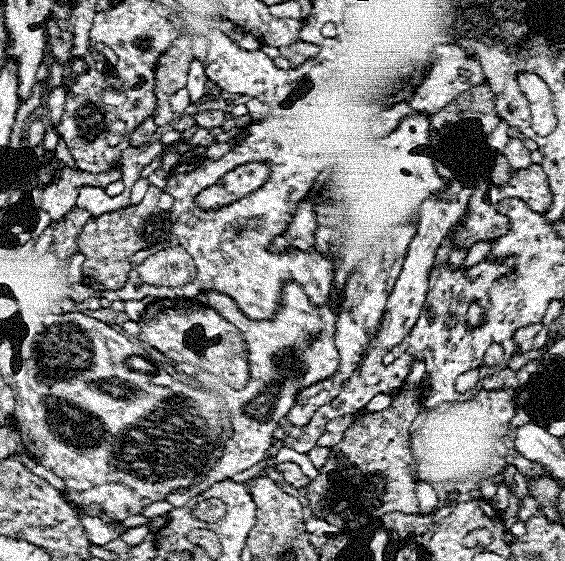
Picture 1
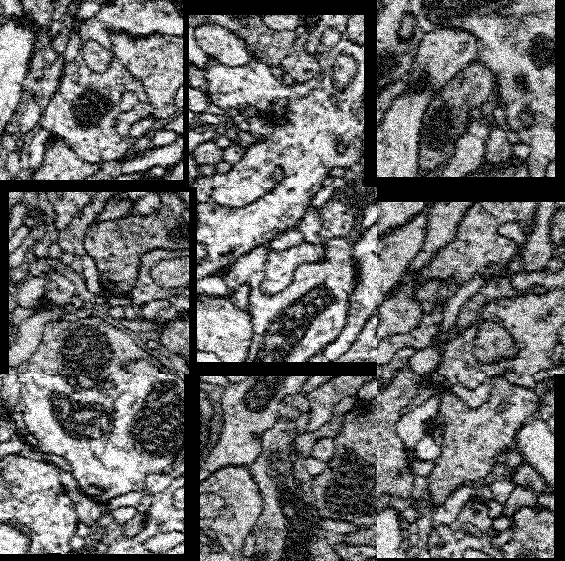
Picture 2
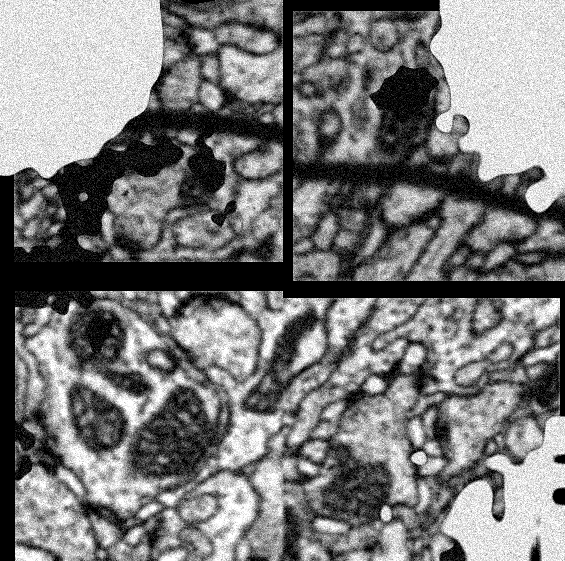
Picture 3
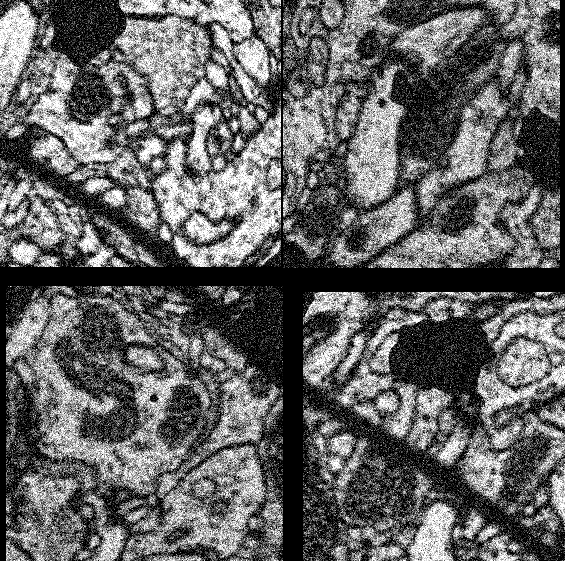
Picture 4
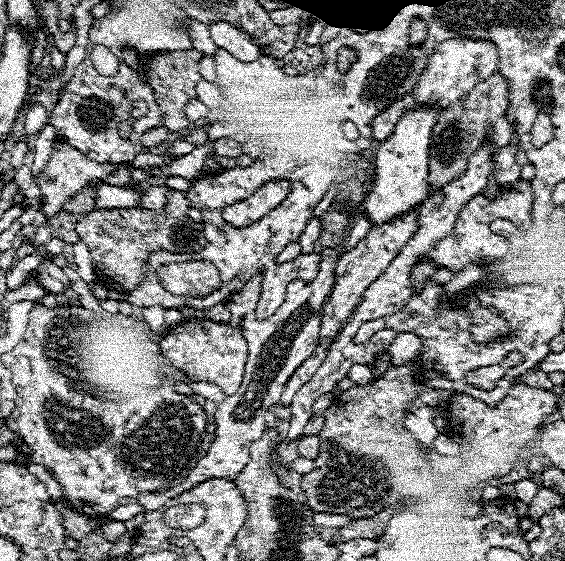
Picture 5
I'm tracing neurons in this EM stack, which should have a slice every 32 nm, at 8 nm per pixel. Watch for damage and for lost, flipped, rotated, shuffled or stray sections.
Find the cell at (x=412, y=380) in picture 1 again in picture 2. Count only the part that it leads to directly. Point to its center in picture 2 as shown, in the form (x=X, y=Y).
(x=424, y=361)

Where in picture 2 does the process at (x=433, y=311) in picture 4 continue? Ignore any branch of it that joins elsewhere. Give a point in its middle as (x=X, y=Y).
(x=427, y=294)

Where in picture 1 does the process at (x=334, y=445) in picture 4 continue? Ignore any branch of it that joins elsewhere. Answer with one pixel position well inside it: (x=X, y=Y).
(x=319, y=455)

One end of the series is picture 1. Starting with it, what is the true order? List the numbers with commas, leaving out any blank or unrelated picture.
1, 3, 5, 2, 4

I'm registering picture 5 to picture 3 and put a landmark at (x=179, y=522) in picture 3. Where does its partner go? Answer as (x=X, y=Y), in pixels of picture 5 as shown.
(x=165, y=527)

